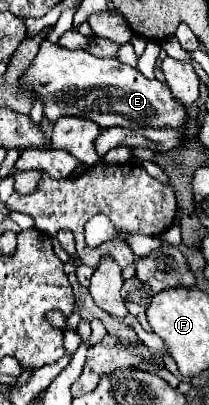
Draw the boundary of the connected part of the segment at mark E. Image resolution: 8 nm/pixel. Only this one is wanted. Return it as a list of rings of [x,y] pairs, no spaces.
[[[48,39],[40,43],[36,59],[20,77],[20,89],[30,91],[44,101],[44,117],[56,123],[64,115],[86,117],[100,127],[178,127],[186,117],[186,107],[178,103],[168,85],[156,79],[146,79],[138,69],[120,63],[118,59],[100,59],[84,49],[64,49]]]

